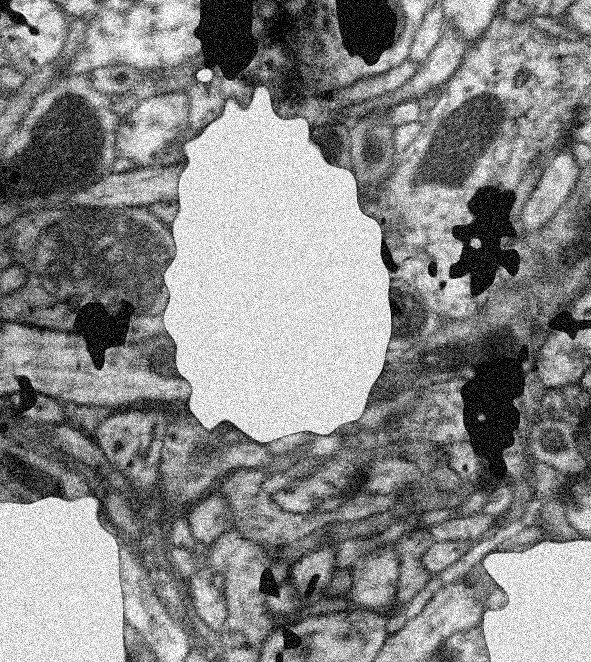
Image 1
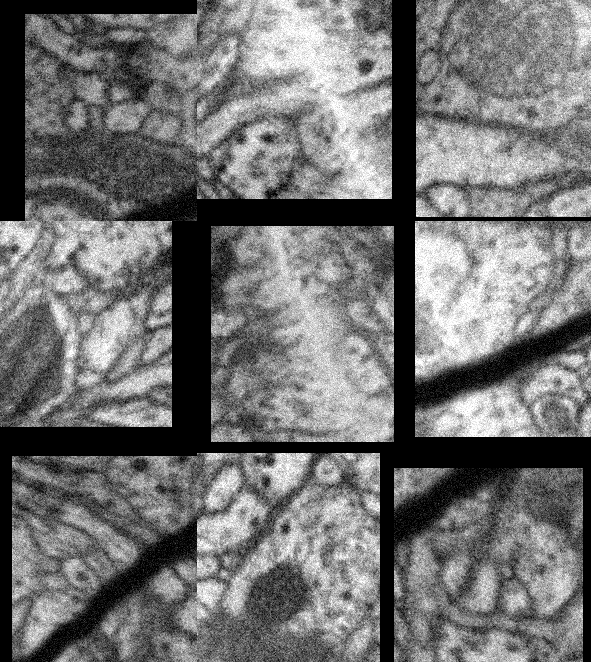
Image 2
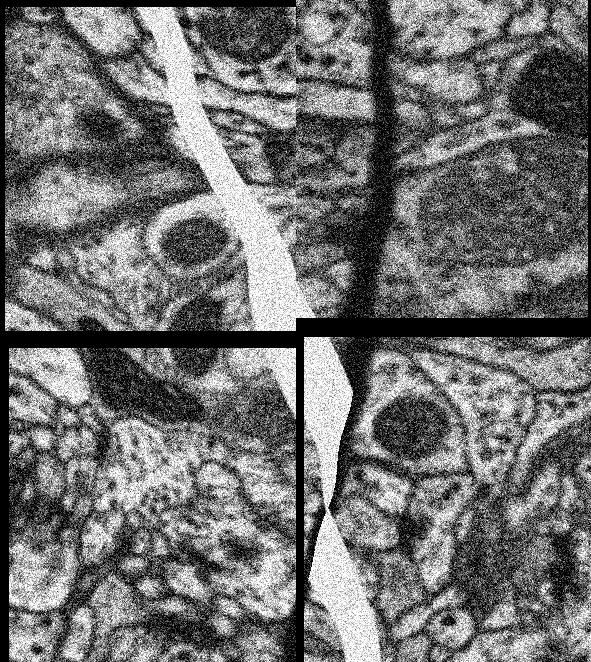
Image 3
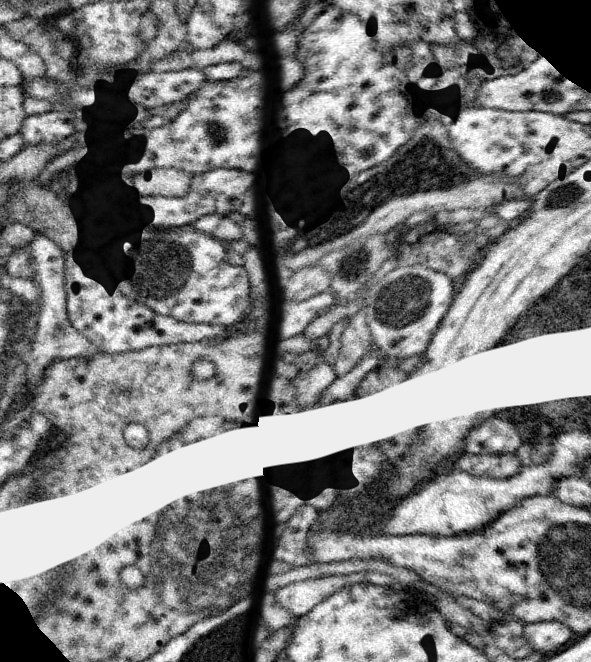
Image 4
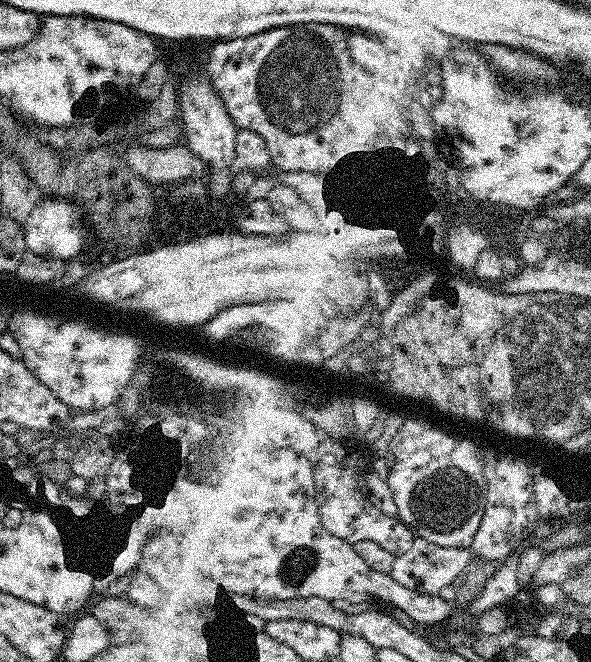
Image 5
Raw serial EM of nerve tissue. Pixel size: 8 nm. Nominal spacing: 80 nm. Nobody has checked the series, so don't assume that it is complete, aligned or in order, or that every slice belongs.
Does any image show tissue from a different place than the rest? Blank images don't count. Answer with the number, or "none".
none

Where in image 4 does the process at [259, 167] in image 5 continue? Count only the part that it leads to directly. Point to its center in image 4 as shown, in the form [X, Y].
[578, 492]

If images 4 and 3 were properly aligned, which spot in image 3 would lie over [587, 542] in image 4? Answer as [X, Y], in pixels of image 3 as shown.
[222, 38]

